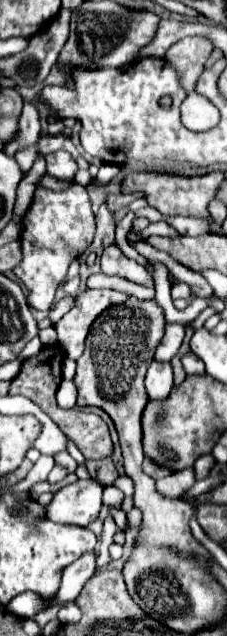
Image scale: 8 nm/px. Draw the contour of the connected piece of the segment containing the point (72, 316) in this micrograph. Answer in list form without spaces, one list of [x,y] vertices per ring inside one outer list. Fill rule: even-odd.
[[[86,290],[78,296],[76,306],[64,314],[58,324],[54,326],[58,330],[58,342],[64,354],[72,360],[76,360],[84,352],[84,340],[88,336],[88,330],[92,322],[110,306],[122,304],[128,300],[130,294],[120,290]]]

